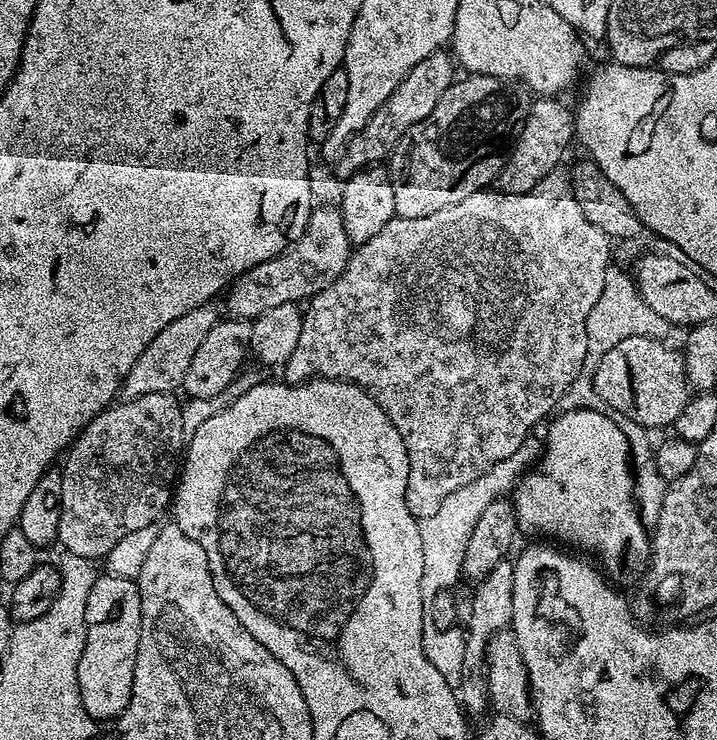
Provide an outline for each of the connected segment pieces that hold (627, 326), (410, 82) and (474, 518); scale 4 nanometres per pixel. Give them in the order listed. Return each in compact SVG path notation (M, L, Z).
M610 266L606 270L606 282L602 282L602 294L598 294L598 302L594 302L594 310L590 310L590 318L586 318L586 358L580 371L580 376L568 387L566 394L561 398L559 407L570 408L596 408L600 404L600 395L594 390L592 376L606 350L614 350L618 342L625 338L645 336L655 340L667 341L668 335L674 332L674 326L660 317L656 311L650 310L640 296L636 283L631 275L628 276L622 269Z
M441 50L430 54L430 58L422 58L422 62L418 62L418 66L414 66L414 70L406 74L398 90L394 90L394 94L390 94L390 98L386 98L386 102L382 102L378 110L374 110L370 122L366 122L366 126L362 126L362 130L358 130L354 138L350 138L350 142L334 162L334 168L340 178L350 177L363 168L370 168L387 161L398 146L402 134L406 134L410 126L422 122L422 118L426 118L426 114L430 114L434 106L438 106L442 94L446 94L446 90L457 76L457 65L447 51Z
M532 438L524 440L522 446L510 454L509 458L496 462L486 474L480 474L478 478L474 478L473 482L468 482L465 486L460 486L458 490L451 491L442 505L438 506L437 513L420 521L419 533L422 537L422 546L426 550L420 585L423 602L423 652L430 660L430 664L453 688L459 687L462 674L465 673L467 635L458 626L450 630L440 630L434 625L432 608L435 607L437 595L451 591L454 588L454 579L461 577L466 545L470 542L470 536L474 532L479 516L490 506L491 502L511 493L527 468L535 463L534 450L536 448L537 451L538 444L534 441L535 439Z

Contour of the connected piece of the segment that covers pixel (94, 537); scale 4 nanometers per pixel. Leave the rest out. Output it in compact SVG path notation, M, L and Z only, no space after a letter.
M170 392L162 394L146 394L142 398L133 400L121 399L100 412L87 424L80 432L80 435L72 441L62 460L62 518L58 518L58 544L64 547L67 554L78 554L78 558L86 558L93 562L100 562L103 556L108 556L127 536L132 536L135 532L140 532L143 528L148 528L163 512L169 511L174 499L174 481L178 476L178 461L186 448L186 433L184 431L184 410L181 401Z

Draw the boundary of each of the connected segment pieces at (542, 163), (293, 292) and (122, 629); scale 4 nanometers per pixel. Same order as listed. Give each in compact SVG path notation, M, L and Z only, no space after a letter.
M540 96L533 99L528 117L524 119L512 151L508 153L508 161L502 166L494 184L501 192L510 194L526 194L542 182L551 172L561 167L560 159L564 151L574 144L576 134L576 118L571 107L563 104L563 99L556 96Z
M328 204L313 207L306 230L295 243L288 245L279 256L246 270L227 289L227 315L237 320L254 321L274 306L311 300L340 277L353 251L352 239L346 234L346 226L342 226L339 207L332 205L331 208Z
M97 575L94 586L90 590L90 598L86 598L84 607L84 649L82 658L78 658L78 690L82 698L82 706L86 714L90 714L97 722L115 721L130 702L130 690L134 686L134 662L138 658L138 638L142 626L142 602L140 590L135 579L127 580L124 576Z

